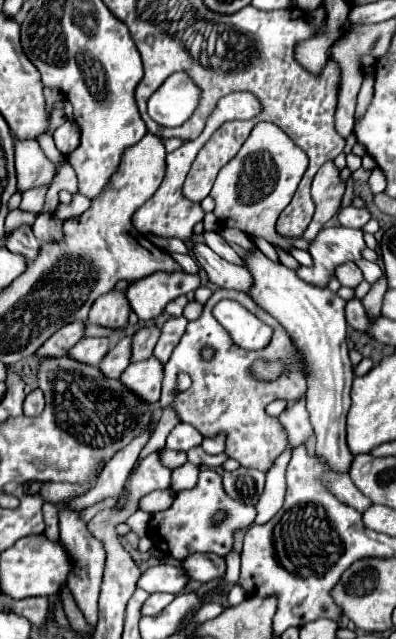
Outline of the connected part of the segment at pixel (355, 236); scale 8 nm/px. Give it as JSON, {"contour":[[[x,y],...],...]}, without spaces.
{"contour":[[[345,226],[323,228],[309,246],[309,254],[313,256],[315,264],[311,268],[301,266],[297,270],[297,276],[309,284],[327,286],[329,276],[335,272],[335,266],[359,260],[363,248],[365,240],[361,230]]]}

